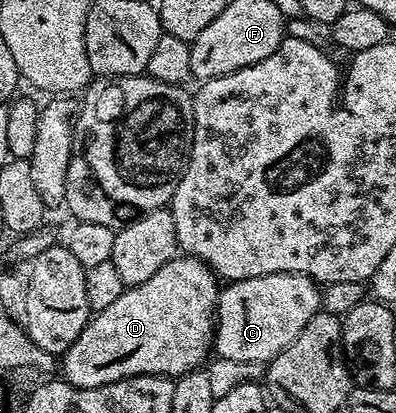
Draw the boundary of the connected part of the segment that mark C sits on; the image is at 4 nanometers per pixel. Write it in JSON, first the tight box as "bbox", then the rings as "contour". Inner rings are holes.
{"bbox":[212,273,322,365],"contour":[[[273,273],[225,284],[218,294],[212,342],[218,357],[259,365],[286,350],[322,307],[321,288],[299,273]]]}

